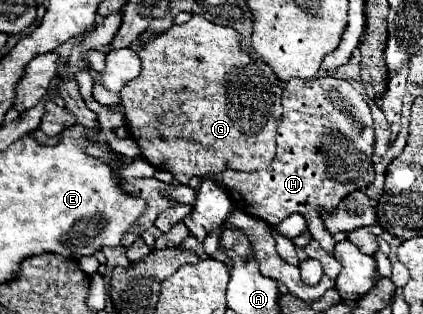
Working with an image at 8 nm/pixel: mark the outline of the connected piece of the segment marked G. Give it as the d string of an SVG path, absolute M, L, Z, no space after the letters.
M193 16L189 22L173 24L167 32L163 32L155 40L149 40L145 44L145 48L139 52L139 58L141 58L141 74L125 84L125 88L121 92L121 106L127 116L127 130L129 130L131 138L139 144L141 154L147 158L147 162L151 162L159 170L171 172L177 182L189 184L191 176L213 178L215 174L221 174L227 168L255 172L273 160L273 156L275 156L275 130L281 120L281 86L267 64L263 64L259 58L255 58L239 48L239 34L233 28L213 24L201 16Z

